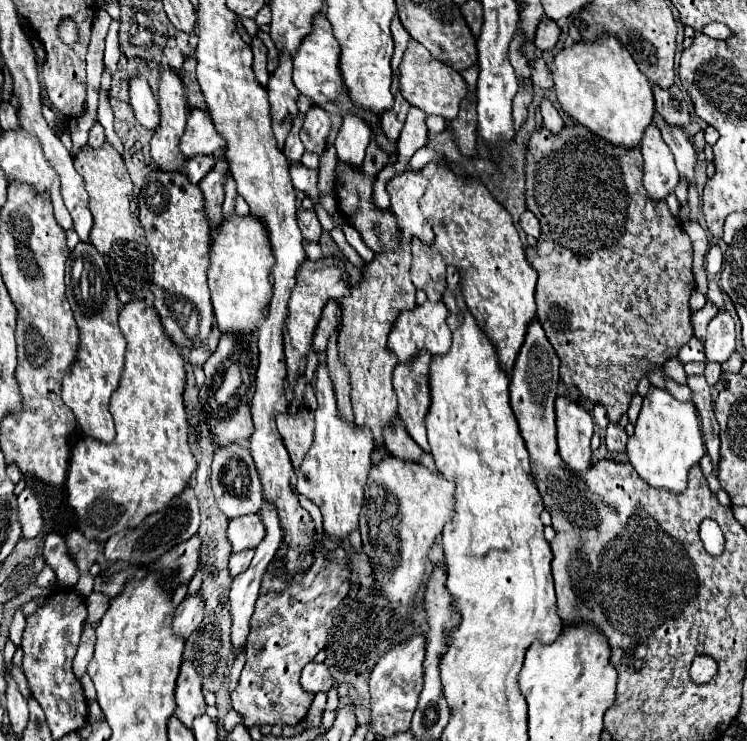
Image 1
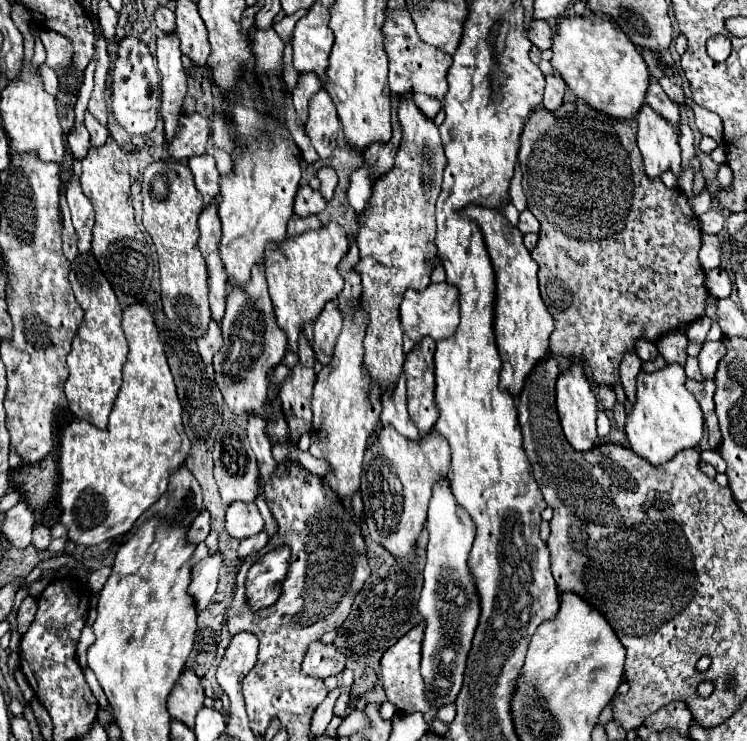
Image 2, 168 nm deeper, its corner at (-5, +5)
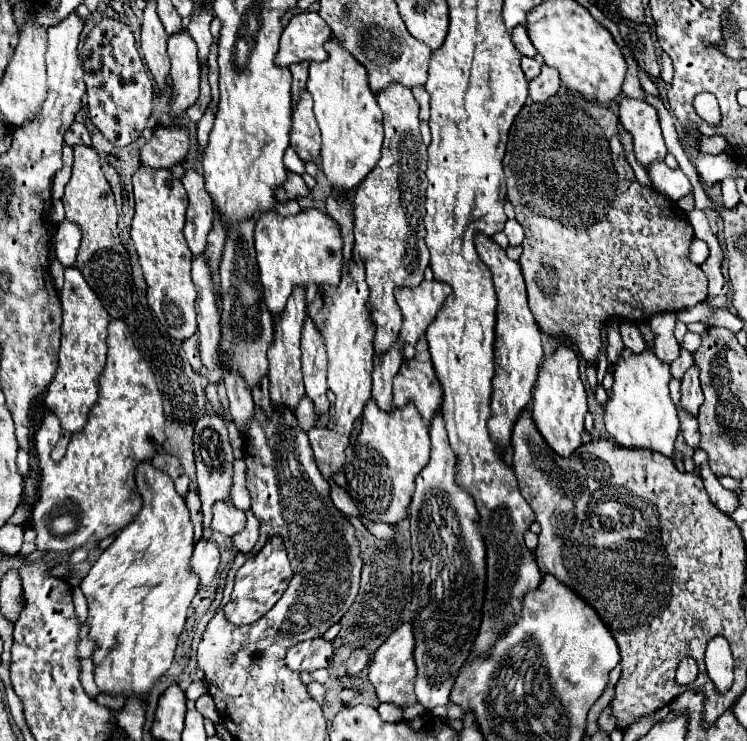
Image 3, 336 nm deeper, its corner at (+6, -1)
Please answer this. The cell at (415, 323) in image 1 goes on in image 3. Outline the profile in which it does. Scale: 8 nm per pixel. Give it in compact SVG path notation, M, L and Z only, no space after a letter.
M423 281L419 287L397 287L395 299L403 311L403 327L397 343L405 359L415 355L415 343L435 321L449 291L451 287L441 281Z

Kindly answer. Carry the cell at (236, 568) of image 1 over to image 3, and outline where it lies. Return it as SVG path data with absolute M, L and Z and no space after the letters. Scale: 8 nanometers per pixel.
M249 511L247 513L247 529L243 533L239 533L237 537L233 537L233 545L235 545L235 549L239 553L251 553L251 549L257 543L257 539L259 539L259 521Z

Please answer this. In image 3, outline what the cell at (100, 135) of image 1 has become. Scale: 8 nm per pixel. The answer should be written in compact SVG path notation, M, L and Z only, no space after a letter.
M75 121L69 131L65 133L65 143L75 147L75 145L91 145L91 137L89 137L89 131L87 127L81 123L81 121Z

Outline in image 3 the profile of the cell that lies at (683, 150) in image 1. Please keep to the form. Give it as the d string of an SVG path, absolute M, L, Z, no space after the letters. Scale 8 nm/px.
M627 55L627 77L625 77L625 83L623 83L623 93L627 97L635 97L635 99L645 99L645 91L639 83L639 67L635 63L635 59L631 55Z

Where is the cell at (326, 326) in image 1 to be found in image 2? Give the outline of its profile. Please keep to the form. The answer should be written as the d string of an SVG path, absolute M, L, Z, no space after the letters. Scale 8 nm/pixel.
M330 301L320 317L314 321L314 341L312 341L312 347L316 351L316 359L322 363L322 365L328 365L328 361L332 361L332 353L334 353L334 343L336 343L336 337L342 329L342 317L340 317L340 311L338 307Z

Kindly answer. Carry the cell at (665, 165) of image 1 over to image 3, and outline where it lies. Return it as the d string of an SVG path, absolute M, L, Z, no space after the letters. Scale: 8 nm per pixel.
M625 97L619 103L619 119L625 131L633 137L633 151L643 167L665 159L667 147L653 105L649 105L647 101Z

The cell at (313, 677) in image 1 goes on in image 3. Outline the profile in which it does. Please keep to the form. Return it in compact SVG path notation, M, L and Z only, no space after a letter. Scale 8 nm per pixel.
M323 637L293 645L285 657L287 667L291 671L299 671L299 673L329 667L331 659L333 659L333 647Z

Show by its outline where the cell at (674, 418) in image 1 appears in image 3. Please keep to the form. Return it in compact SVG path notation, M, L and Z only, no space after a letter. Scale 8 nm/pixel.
M625 349L615 363L613 395L605 405L605 427L617 445L627 449L651 449L667 457L673 455L675 439L681 431L677 407L669 395L671 371L669 365L659 361L653 351L639 355Z

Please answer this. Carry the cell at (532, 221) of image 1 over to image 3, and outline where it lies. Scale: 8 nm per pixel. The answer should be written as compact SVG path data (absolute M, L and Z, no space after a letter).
M515 219L507 221L503 231L505 231L505 235L509 237L509 245L521 245L521 241L523 241L525 233L523 233L523 227L521 227L521 225L519 225Z

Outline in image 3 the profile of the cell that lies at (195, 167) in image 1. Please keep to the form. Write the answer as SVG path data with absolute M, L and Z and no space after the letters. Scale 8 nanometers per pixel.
M187 169L183 175L183 187L189 195L189 207L187 207L187 221L185 221L185 239L189 243L189 249L193 255L205 247L207 233L213 227L213 203L209 203L209 195L205 195L201 173L195 169Z

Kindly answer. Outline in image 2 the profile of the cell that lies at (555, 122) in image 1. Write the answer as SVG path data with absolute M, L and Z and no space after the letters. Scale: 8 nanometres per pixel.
M546 75L546 89L544 89L544 107L546 109L556 109L562 103L566 91L564 79L558 75Z

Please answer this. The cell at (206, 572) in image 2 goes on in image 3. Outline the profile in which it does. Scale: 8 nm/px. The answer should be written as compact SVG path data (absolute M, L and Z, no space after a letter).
M197 541L195 551L191 557L191 569L199 577L199 589L205 589L211 585L213 577L217 575L219 567L219 547L213 541Z

